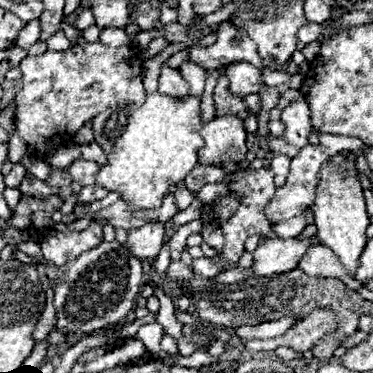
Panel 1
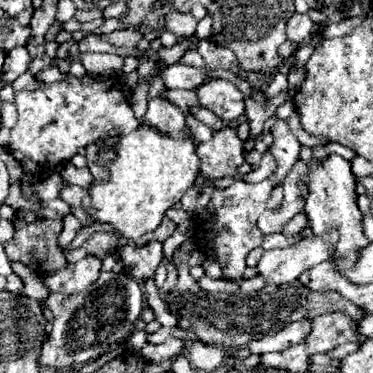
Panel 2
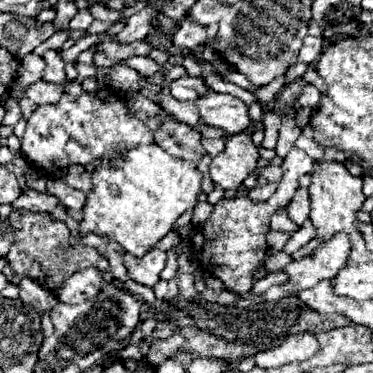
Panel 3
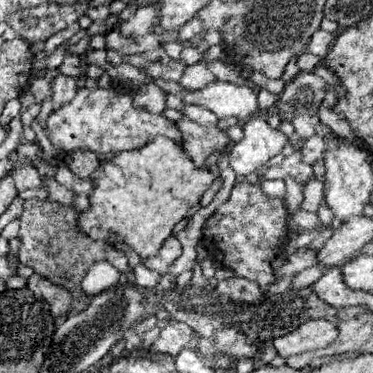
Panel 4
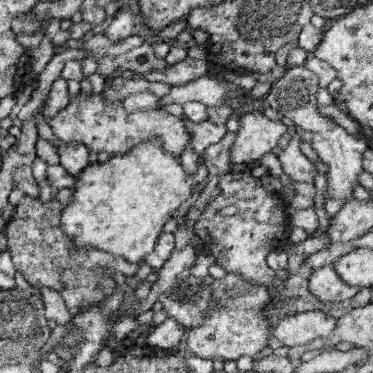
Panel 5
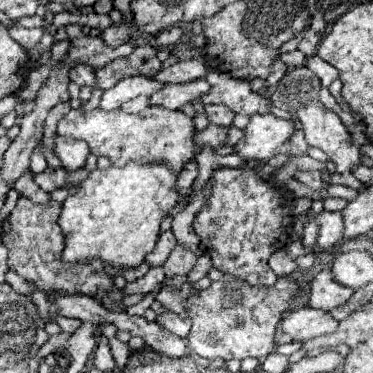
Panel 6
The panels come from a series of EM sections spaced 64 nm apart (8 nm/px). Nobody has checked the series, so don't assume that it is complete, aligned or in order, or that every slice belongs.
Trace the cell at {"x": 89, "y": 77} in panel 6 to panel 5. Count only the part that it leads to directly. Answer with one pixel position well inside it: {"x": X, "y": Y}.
{"x": 70, "y": 71}

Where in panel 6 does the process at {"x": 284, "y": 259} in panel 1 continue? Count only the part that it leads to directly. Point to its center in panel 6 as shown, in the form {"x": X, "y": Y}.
{"x": 363, "y": 215}

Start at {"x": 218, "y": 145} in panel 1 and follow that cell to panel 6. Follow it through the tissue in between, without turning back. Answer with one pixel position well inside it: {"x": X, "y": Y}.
{"x": 264, "y": 134}

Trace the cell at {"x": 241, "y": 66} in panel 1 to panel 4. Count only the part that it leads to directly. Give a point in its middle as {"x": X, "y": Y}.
{"x": 227, "y": 101}

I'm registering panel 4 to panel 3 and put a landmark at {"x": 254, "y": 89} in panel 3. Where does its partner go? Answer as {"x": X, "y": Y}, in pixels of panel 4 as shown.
{"x": 268, "y": 79}

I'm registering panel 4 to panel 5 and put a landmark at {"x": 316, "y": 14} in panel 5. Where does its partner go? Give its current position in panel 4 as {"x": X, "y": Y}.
{"x": 326, "y": 22}

